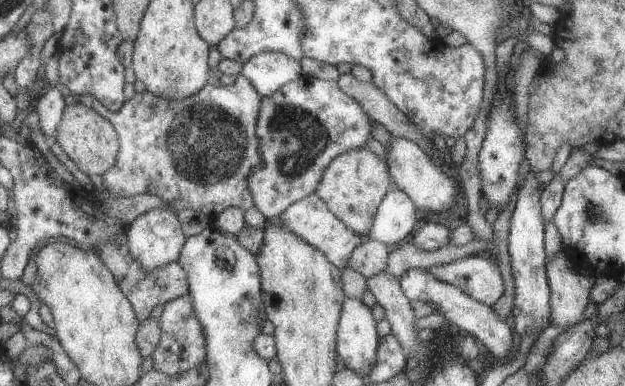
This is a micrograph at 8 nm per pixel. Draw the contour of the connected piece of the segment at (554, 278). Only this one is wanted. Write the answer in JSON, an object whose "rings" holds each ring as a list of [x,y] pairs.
{"rings":[[[562,251],[546,258],[545,272],[550,288],[550,324],[567,328],[583,320],[594,279],[574,273]]]}

